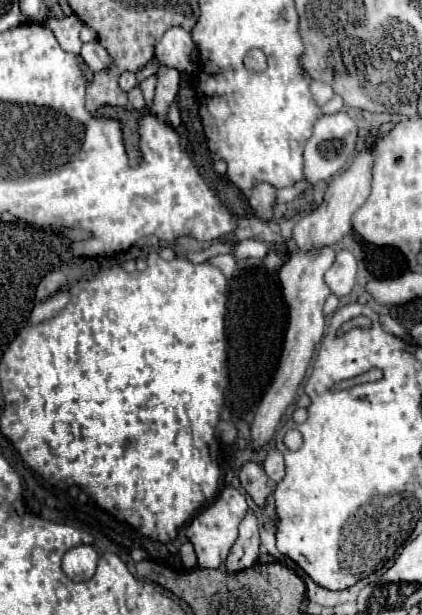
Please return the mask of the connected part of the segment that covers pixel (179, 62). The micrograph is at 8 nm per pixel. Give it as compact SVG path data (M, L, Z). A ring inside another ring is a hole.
M172 28L168 30L166 38L156 46L156 58L168 68L194 74L198 48L184 28Z

